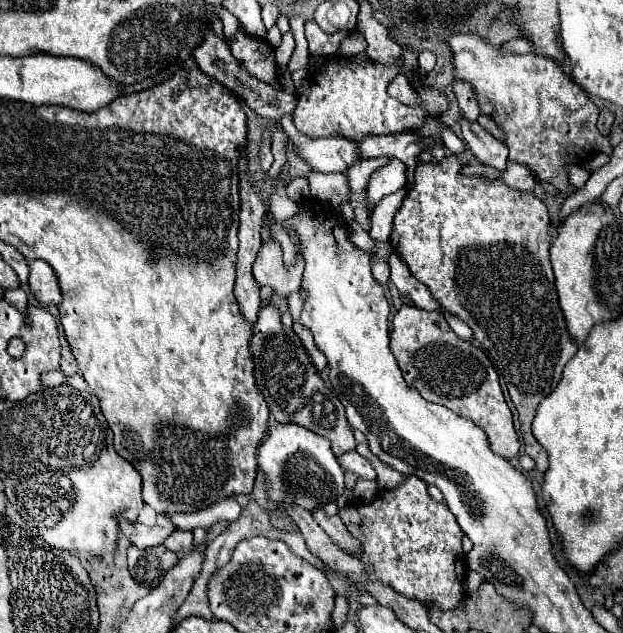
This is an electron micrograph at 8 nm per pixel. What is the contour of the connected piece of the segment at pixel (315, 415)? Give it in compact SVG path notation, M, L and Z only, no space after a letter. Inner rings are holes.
M264 304L258 312L258 322L250 340L250 352L254 362L256 386L264 396L270 414L280 424L298 424L328 438L334 454L356 448L356 440L352 428L348 426L342 402L338 400L334 390L322 380L296 332L284 328L280 312L274 304Z

